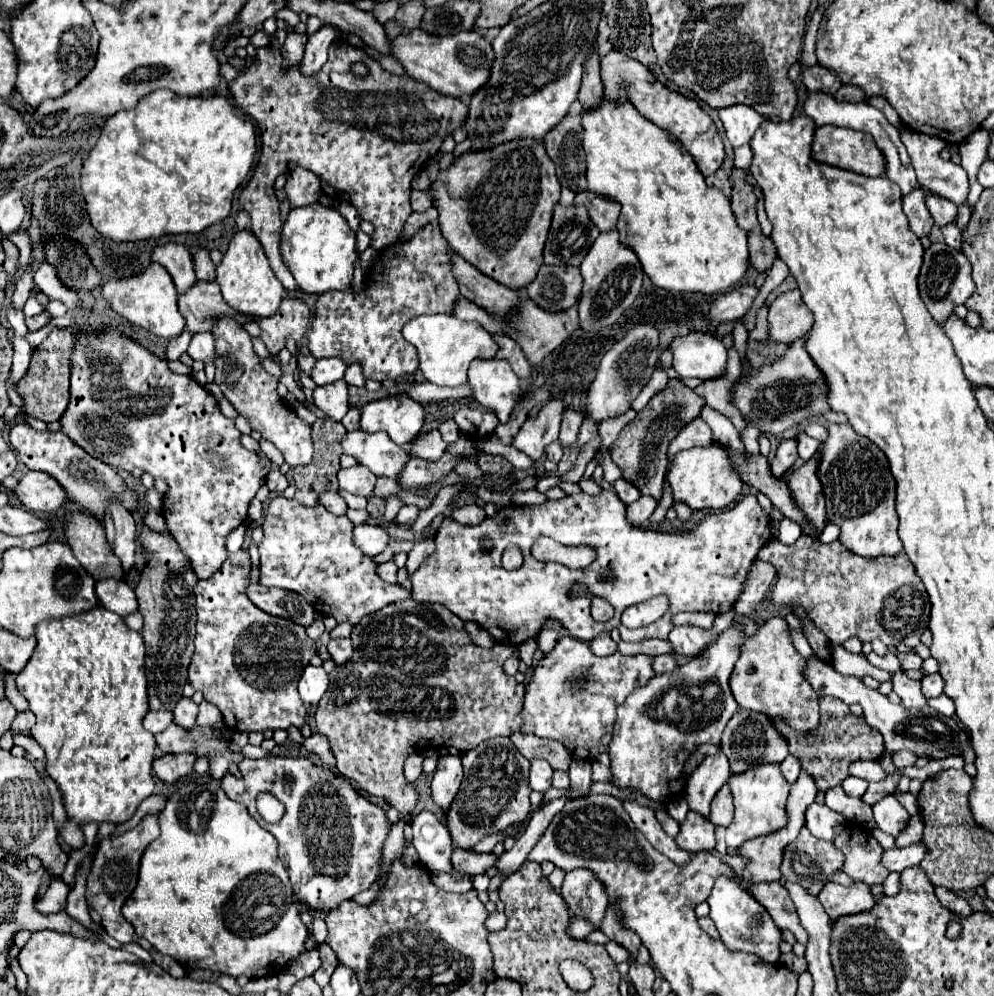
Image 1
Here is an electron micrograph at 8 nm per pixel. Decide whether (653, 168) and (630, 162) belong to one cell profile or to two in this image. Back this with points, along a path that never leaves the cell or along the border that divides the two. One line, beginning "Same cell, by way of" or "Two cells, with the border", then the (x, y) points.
Same cell, by way of (641, 166)

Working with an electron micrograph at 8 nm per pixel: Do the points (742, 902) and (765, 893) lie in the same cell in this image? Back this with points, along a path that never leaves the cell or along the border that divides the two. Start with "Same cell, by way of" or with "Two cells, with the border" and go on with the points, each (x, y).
Two cells, with the border (747, 888), (751, 896), (754, 896), (755, 900), (760, 905), (763, 905), (763, 908), (766, 908), (776, 927), (782, 932)

